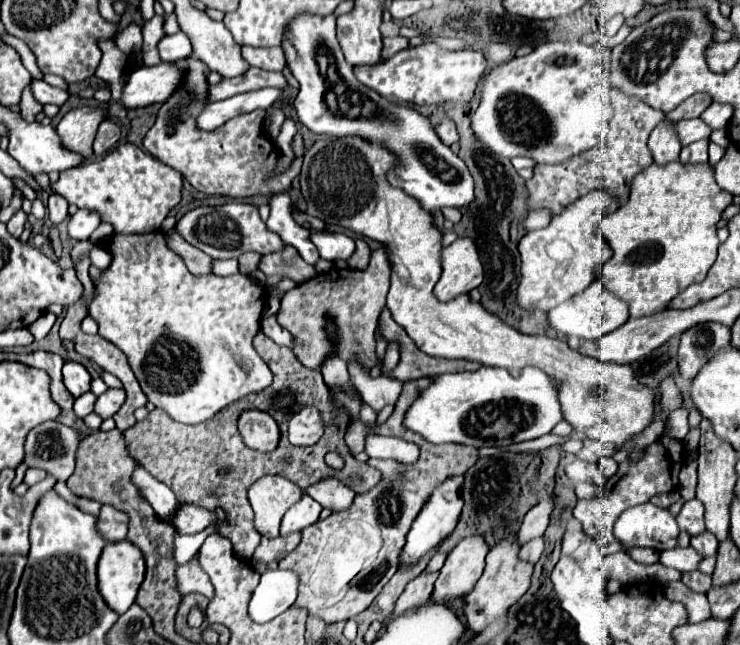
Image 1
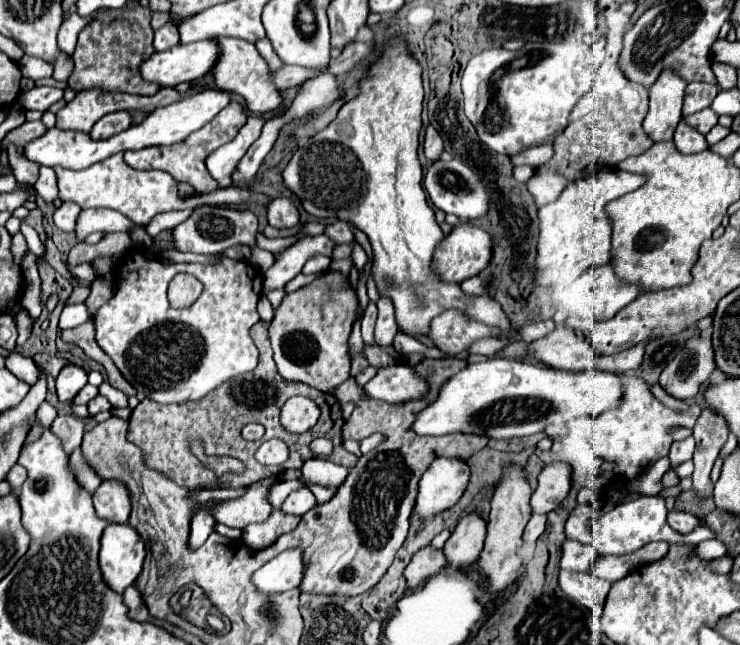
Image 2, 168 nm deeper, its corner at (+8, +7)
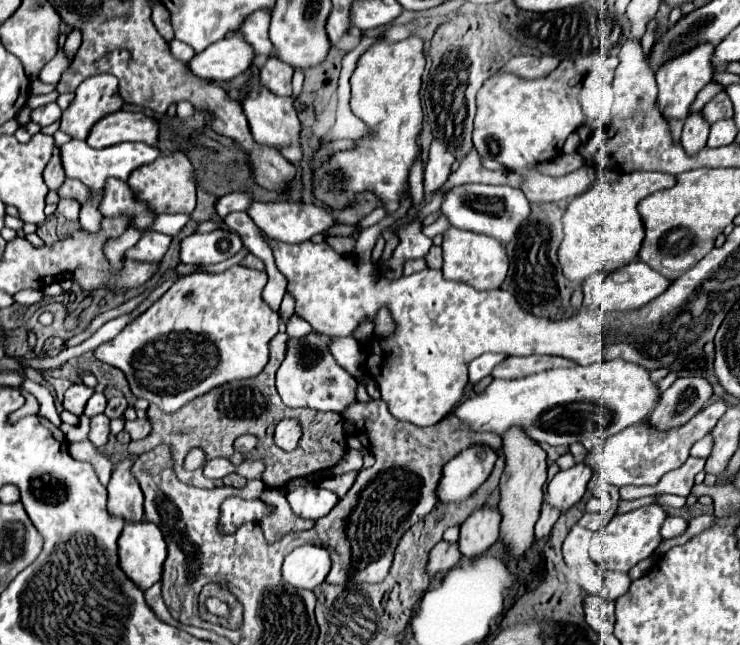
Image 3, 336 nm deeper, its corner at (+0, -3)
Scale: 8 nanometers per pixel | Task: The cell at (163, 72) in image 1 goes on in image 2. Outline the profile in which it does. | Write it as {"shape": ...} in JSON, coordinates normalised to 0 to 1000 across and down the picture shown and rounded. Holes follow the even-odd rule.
{"shape":[[[291,62],[239,68],[231,78],[212,81],[199,96],[193,96],[191,115],[204,127],[215,127],[215,133],[261,127],[288,109],[296,84],[296,65]]]}

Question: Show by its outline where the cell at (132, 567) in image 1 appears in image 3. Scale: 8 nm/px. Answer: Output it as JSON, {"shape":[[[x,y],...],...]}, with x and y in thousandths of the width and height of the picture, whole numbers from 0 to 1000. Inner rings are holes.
{"shape":[[[172,809],[161,831],[161,881],[185,905],[204,912],[218,899],[218,881],[226,865],[226,843],[218,822],[204,809]]]}

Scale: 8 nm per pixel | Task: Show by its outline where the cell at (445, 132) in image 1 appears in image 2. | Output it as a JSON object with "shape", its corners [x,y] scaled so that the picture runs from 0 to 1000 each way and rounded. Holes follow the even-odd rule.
{"shape":[[[577,195],[577,202],[574,202],[572,233],[574,233],[574,245],[580,251],[591,251],[593,242],[596,242],[596,236],[599,236],[599,217],[596,217],[593,205],[585,195]]]}

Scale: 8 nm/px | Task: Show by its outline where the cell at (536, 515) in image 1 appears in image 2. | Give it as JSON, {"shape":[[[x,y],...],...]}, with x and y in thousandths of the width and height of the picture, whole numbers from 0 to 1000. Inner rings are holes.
{"shape":[[[766,716],[739,719],[728,735],[728,753],[718,769],[718,788],[726,797],[750,791],[772,760],[772,722]]]}

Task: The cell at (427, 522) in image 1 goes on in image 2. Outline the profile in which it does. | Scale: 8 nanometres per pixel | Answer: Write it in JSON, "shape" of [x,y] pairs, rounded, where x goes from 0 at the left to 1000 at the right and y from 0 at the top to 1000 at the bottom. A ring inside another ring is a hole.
{"shape":[[[588,710],[566,747],[561,797],[582,803],[607,791],[631,760],[636,741],[634,722],[620,710]]]}

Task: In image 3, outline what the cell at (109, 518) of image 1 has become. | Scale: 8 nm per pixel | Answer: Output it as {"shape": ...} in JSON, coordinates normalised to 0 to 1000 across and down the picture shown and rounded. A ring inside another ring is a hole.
{"shape":[[[166,713],[155,722],[150,735],[150,747],[145,750],[147,778],[145,791],[150,800],[161,800],[169,809],[191,809],[193,806],[193,763],[177,735],[177,716]]]}

